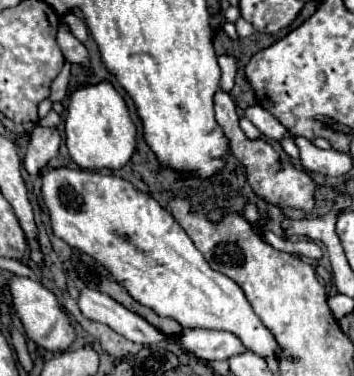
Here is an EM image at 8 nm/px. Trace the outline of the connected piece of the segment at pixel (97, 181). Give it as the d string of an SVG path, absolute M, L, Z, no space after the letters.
M67 167L49 169L43 175L41 193L49 209L53 233L63 241L67 241L71 247L99 261L99 265L103 265L109 271L109 275L117 283L121 283L135 301L139 301L145 307L151 307L161 317L175 319L181 327L229 331L241 339L247 351L253 351L263 359L281 357L281 347L277 339L255 315L241 287L233 279L209 267L209 263L197 251L197 247L193 245L191 237L183 231L183 227L151 195L137 191L129 181L115 175L99 175L99 173L75 171Z

